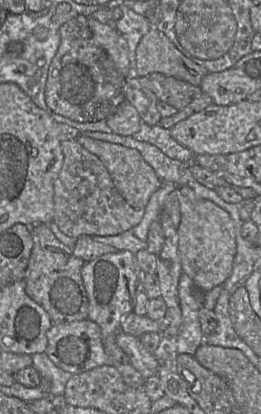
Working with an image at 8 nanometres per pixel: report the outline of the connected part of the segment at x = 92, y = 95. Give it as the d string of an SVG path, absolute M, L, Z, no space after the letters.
M87 17L72 18L59 32L60 45L50 63L46 81L47 105L53 112L80 123L106 120L126 101L126 78L117 71L106 52L95 44Z

